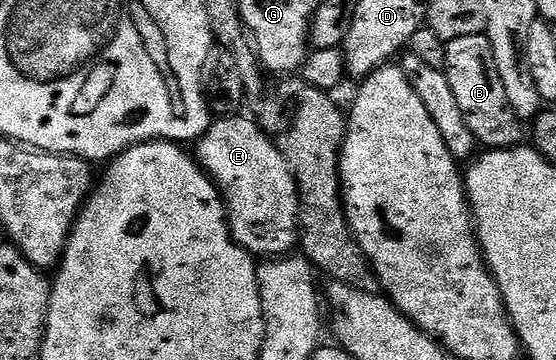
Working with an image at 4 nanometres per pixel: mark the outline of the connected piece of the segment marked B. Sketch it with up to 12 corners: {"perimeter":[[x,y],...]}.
{"perimeter":[[485,33],[446,43],[442,70],[479,147],[510,150],[508,104]]}

